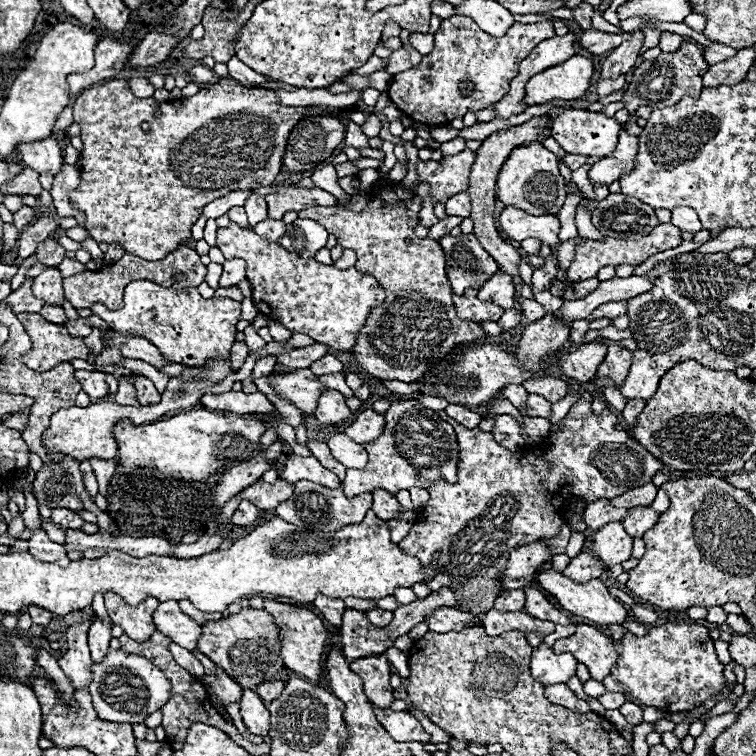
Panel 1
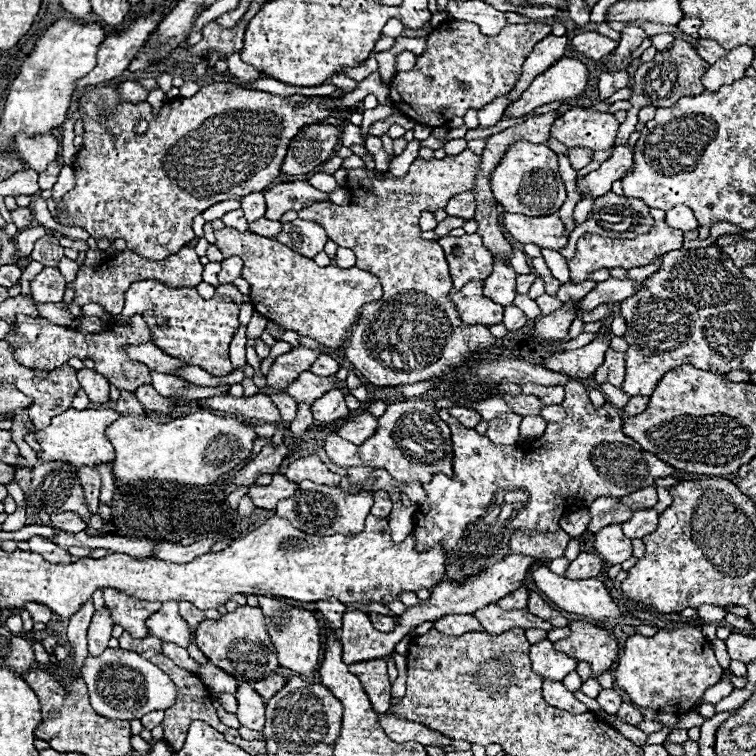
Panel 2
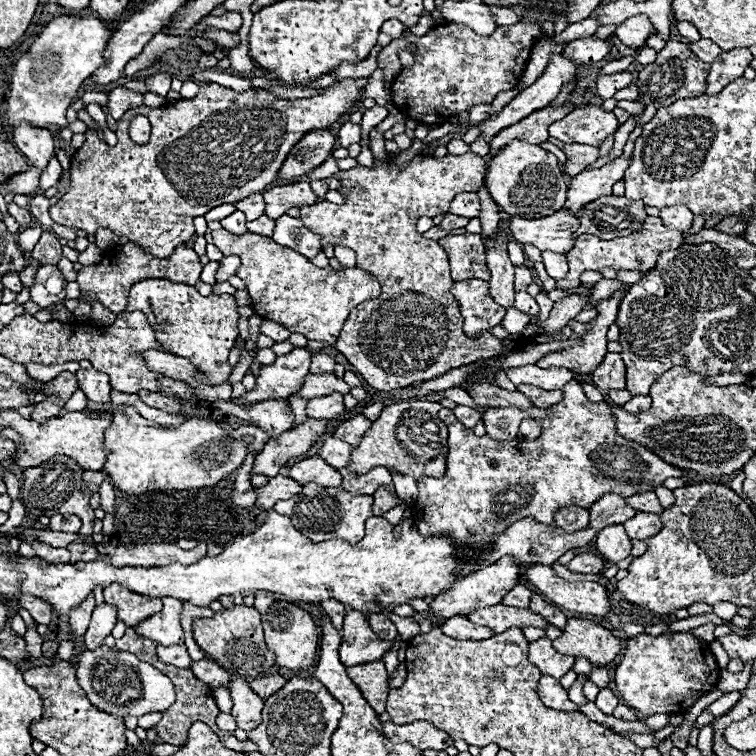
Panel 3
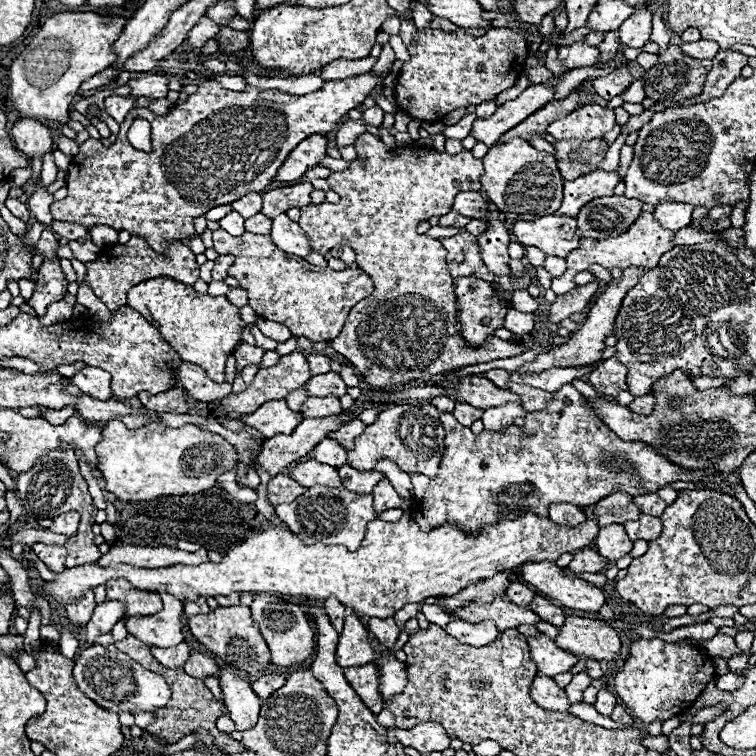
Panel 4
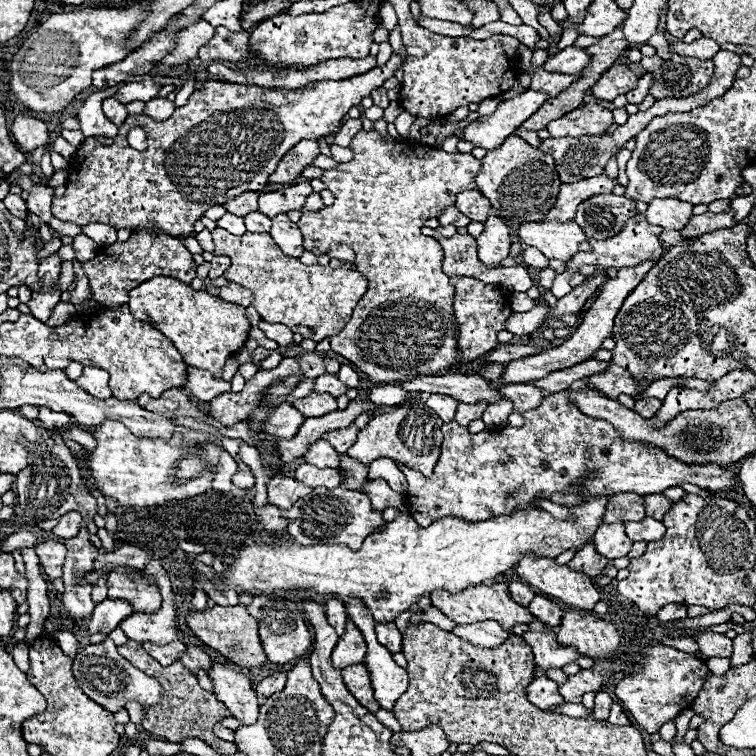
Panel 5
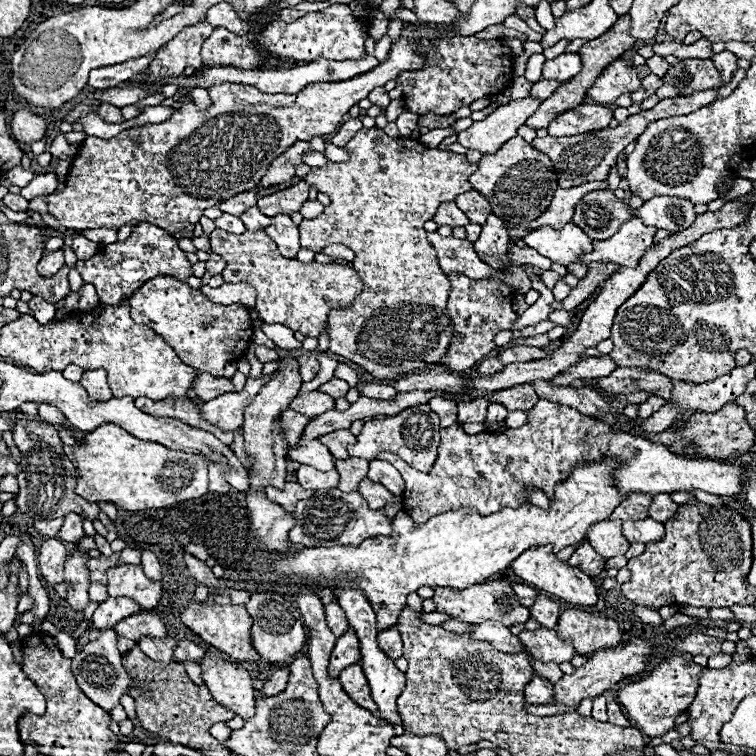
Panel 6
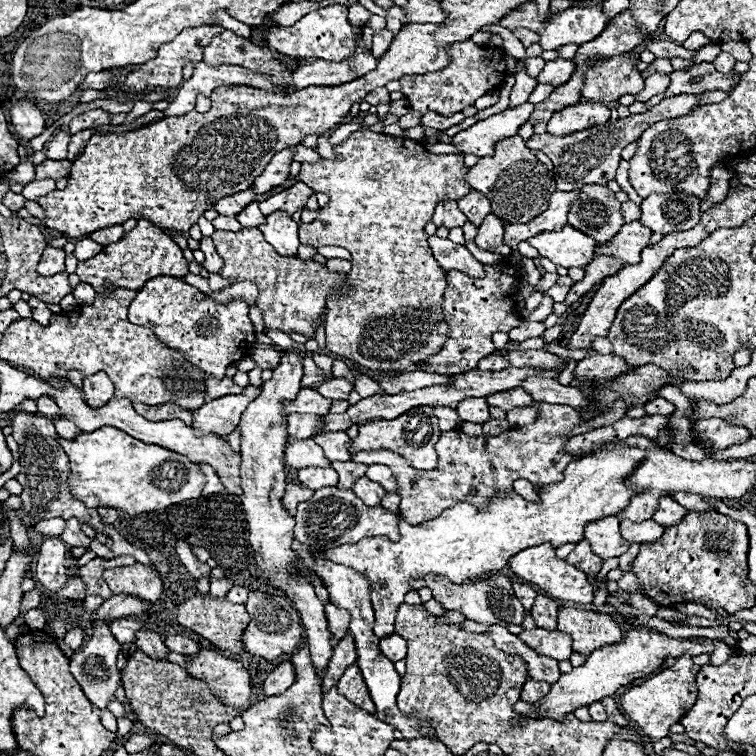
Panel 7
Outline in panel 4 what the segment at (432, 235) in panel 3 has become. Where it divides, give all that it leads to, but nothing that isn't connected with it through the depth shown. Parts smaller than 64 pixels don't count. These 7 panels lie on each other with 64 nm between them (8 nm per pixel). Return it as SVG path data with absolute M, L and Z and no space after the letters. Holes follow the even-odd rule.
M433 226L431 227L428 232L426 233L432 238L440 239L446 237L452 237L460 232L461 228L442 228L441 226Z

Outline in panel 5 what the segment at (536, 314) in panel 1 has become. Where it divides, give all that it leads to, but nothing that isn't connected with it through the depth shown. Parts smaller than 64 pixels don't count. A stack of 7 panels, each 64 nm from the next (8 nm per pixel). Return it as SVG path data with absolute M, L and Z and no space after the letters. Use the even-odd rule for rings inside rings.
M512 292L512 310L514 312L528 312L530 308L534 308L538 302L528 298L524 292Z

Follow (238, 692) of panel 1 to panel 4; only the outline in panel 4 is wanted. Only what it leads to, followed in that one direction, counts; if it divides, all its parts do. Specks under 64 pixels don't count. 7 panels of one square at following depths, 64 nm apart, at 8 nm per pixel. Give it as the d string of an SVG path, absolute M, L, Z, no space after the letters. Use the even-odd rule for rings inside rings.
M192 652L192 654L190 654L188 662L184 664L184 670L186 670L190 676L198 678L198 680L218 678L218 674L220 674L220 666L218 666L212 658L208 658L208 656L200 654L200 652Z

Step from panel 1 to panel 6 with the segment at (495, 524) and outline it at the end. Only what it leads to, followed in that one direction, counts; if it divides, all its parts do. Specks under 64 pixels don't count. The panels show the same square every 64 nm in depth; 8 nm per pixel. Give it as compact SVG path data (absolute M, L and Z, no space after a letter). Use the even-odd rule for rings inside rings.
M538 400L538 404L526 414L528 422L522 428L508 428L500 434L480 432L470 436L460 424L442 428L438 460L430 472L410 468L392 452L380 454L378 460L392 462L406 482L406 492L402 494L406 514L416 524L424 524L432 516L460 508L474 508L480 516L488 516L498 512L498 508L516 508L518 504L524 504L528 500L526 486L542 490L548 498L552 498L556 484L562 484L576 464L602 460L604 456L612 456L620 462L620 466L612 472L612 480L620 492L644 492L656 496L660 492L670 494L698 488L716 496L734 496L744 486L744 468L710 458L694 460L676 456L662 444L654 444L626 432L616 432L610 424L584 416L572 406Z

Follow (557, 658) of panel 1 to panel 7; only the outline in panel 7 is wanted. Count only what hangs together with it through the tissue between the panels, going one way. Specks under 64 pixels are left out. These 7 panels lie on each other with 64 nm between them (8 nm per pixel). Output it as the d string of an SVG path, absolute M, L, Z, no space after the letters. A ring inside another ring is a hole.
M544 628L524 630L520 634L520 640L524 644L528 644L532 650L536 650L540 656L548 656L548 658L554 658L558 662L570 660L572 652L574 652L572 640L568 640L568 636L564 636L560 632L548 632Z

